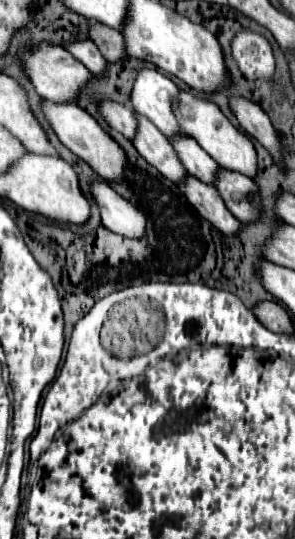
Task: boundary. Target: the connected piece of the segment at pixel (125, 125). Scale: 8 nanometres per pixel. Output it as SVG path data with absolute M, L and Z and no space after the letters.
M103 101L101 105L101 113L105 115L107 123L117 129L119 133L123 133L129 141L135 139L135 133L137 133L137 119L133 115L133 111L125 105L119 105L119 103L111 103L111 101Z

